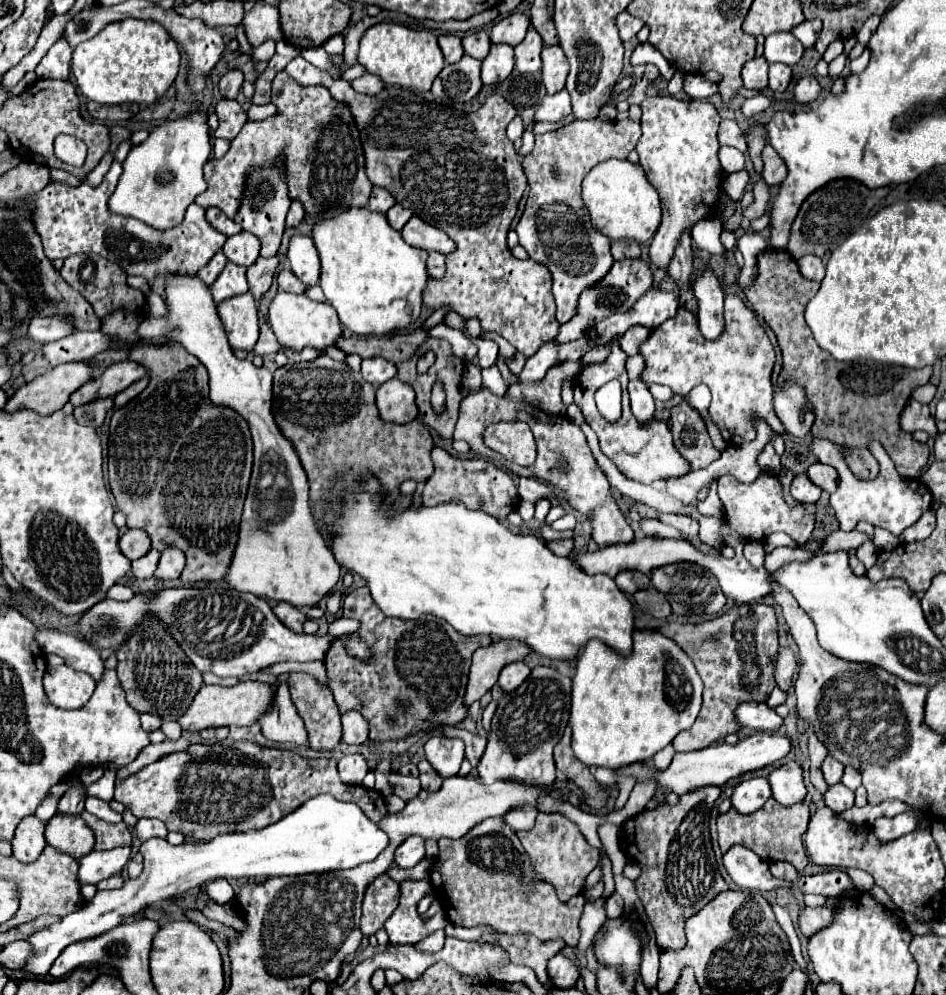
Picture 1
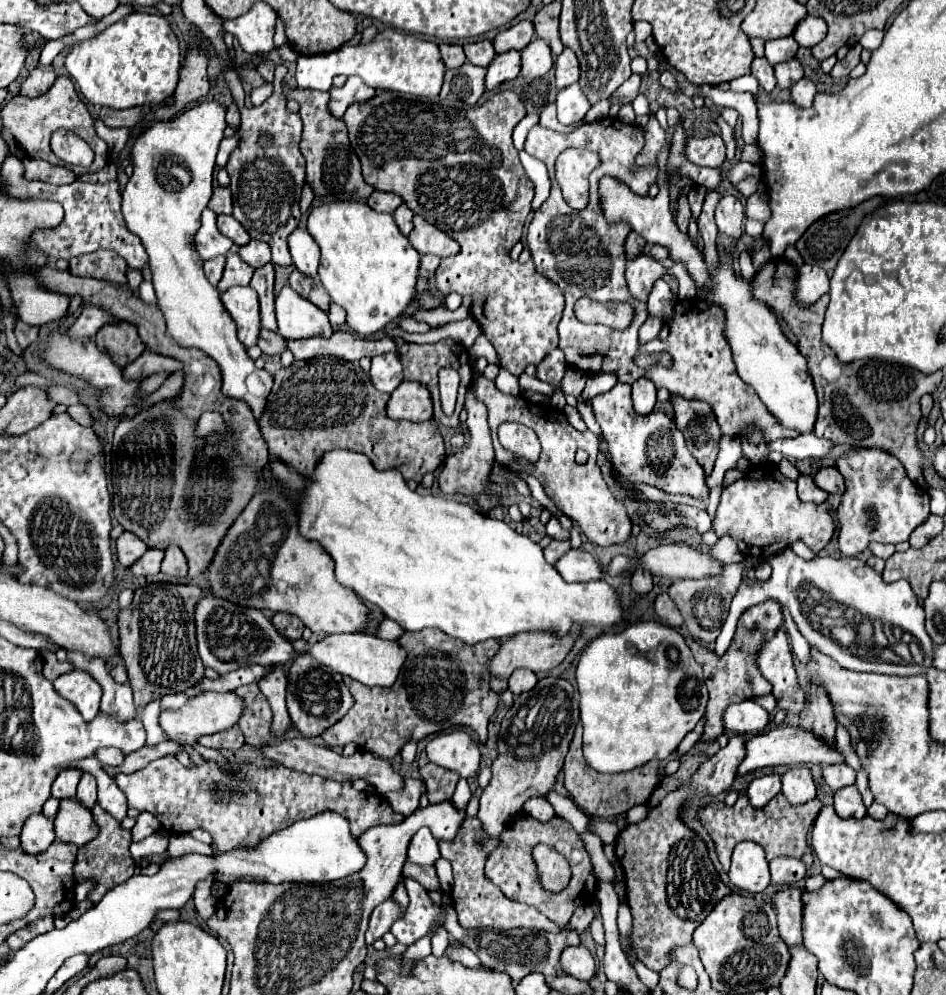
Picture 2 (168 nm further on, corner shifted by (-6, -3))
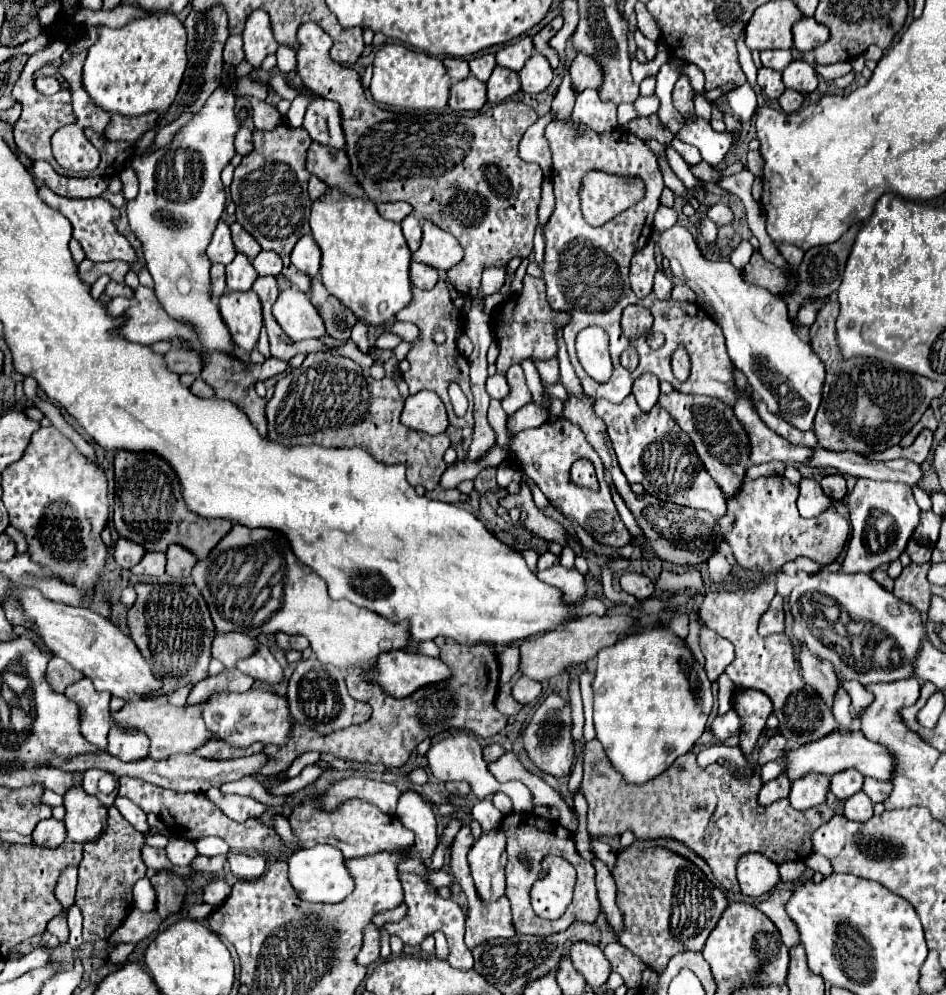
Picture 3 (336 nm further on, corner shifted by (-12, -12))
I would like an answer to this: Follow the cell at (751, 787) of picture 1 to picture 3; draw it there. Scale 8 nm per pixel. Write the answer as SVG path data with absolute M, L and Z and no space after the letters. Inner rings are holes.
M781 774L779 778L775 780L769 780L763 784L763 788L759 790L759 802L761 806L769 806L781 798L787 798L789 796L789 788L791 788L791 782L789 778L785 778L785 774Z

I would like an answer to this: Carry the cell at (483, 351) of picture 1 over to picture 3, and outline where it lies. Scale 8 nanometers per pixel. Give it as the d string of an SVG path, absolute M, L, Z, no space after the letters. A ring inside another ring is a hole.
M493 374L487 378L487 394L495 400L503 400L509 394L509 384L507 378L501 374Z

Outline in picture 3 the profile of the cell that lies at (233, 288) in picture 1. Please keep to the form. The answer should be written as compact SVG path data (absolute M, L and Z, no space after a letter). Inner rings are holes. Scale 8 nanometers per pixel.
M237 254L231 264L227 264L227 288L237 290L251 290L257 272L245 254Z

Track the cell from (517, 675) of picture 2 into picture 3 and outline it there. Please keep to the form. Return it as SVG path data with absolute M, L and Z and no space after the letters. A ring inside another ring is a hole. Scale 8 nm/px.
M521 676L515 684L513 684L513 698L521 704L529 704L533 702L537 696L541 694L541 684L537 680L531 680L529 676Z

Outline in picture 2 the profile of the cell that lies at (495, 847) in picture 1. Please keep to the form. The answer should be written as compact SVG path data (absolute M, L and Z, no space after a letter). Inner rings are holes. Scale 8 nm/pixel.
M467 817L463 821L463 829L459 829L455 841L439 841L441 857L449 859L453 865L453 889L451 889L451 901L453 907L459 915L459 925L465 929L477 929L477 927L495 927L495 929L517 929L517 927L527 927L527 929L539 929L539 931L549 931L549 933L561 933L561 931L575 931L577 935L583 935L593 919L593 911L587 905L577 907L573 917L569 919L567 925L557 925L543 913L539 913L535 907L517 903L501 893L499 887L493 887L493 883L485 877L485 861L491 853L491 841L487 833L483 831L483 825L477 817Z

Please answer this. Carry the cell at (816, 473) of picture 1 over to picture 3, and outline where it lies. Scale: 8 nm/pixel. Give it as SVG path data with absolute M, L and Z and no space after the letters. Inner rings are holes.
M831 474L831 476L825 476L821 480L821 488L823 492L833 498L833 500L843 500L845 494L847 494L847 482L841 474Z

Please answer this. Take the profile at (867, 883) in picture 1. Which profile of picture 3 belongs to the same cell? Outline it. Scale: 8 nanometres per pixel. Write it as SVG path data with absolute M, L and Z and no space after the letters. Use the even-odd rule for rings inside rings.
M814 852L804 859L804 863L808 868L813 869L815 872L820 872L824 876L829 876L833 872L829 860Z

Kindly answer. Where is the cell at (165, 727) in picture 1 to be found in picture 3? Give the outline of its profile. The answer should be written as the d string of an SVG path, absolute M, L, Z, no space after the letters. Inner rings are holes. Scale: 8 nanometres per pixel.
M250 775L244 776L241 780L228 782L219 788L224 794L239 794L248 796L267 805L268 807L278 807L285 803L282 797L271 795L266 789L255 781Z

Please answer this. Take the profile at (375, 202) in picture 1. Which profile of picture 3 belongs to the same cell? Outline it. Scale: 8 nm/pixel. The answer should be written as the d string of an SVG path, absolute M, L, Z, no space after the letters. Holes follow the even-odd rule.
M387 202L387 204L379 204L377 208L385 220L393 220L393 222L401 222L413 210L407 202Z

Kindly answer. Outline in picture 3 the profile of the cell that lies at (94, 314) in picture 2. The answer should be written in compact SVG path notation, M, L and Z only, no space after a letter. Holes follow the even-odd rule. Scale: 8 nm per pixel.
M139 286L133 294L133 298L113 298L109 302L109 314L113 316L127 316L129 320L125 322L125 326L121 328L121 334L129 340L129 342L139 342L139 344L153 344L153 342L159 342L159 340L185 340L185 342L195 342L197 340L197 332L185 324L185 322L179 322L171 316L167 316L167 312L163 310L161 302L155 298L155 292L153 288L145 288L145 286Z

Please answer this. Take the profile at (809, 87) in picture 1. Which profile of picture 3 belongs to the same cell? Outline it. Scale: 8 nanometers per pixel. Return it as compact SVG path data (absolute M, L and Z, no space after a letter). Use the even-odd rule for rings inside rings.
M785 90L781 96L779 96L779 106L783 112L791 114L791 112L797 112L801 110L803 106L803 94L801 92L795 92L795 90Z

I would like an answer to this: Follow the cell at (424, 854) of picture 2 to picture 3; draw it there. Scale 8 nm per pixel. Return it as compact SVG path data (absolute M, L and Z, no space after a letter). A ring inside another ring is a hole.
M409 790L399 796L395 816L405 828L413 830L417 850L421 850L421 860L429 858L437 848L437 820L431 804L427 804L417 792Z

